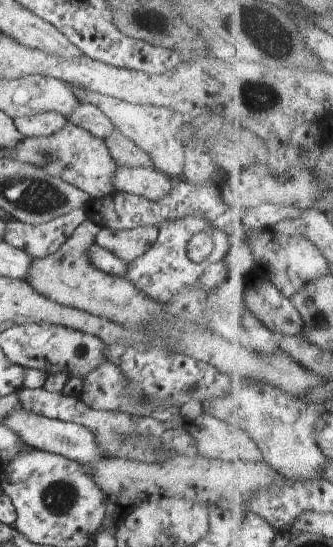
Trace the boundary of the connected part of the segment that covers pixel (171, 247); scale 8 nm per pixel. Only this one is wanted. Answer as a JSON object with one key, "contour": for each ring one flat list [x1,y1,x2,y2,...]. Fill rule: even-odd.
{"contour":[[197,213,186,215,181,219,166,221,160,226,159,230,157,241,153,244,153,247,149,248,145,255,129,263,127,273,121,275,121,277,128,279,133,285,157,303,164,304,182,292,183,288,194,287,200,284,199,278,201,274,207,270,214,261,218,260,223,262,229,251,229,246,235,244,231,236,227,235,223,230,213,227,204,217,202,218,202,216],[201,232,211,234,215,242,216,252,202,264,197,264,187,257,187,246,189,240,195,234]]}

